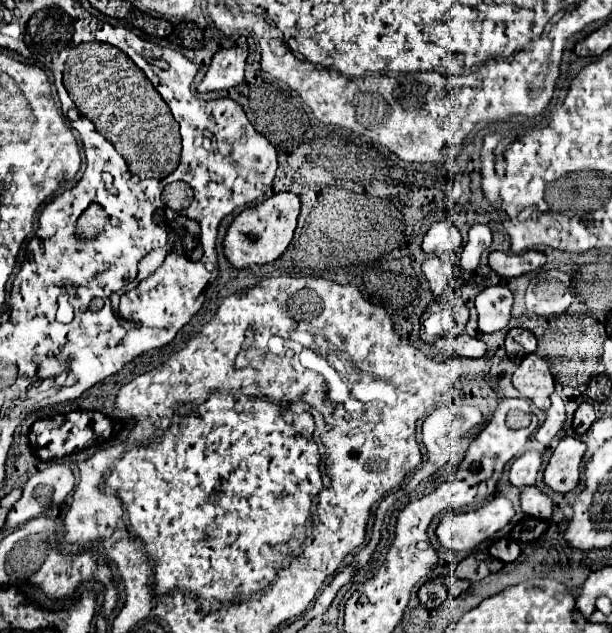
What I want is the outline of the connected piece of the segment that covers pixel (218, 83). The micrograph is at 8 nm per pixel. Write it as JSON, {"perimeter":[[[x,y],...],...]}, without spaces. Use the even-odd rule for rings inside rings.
{"perimeter":[[[233,46],[227,50],[219,50],[211,66],[203,78],[203,82],[197,86],[199,92],[211,92],[211,90],[227,90],[243,82],[243,68],[245,68],[247,50]]]}

